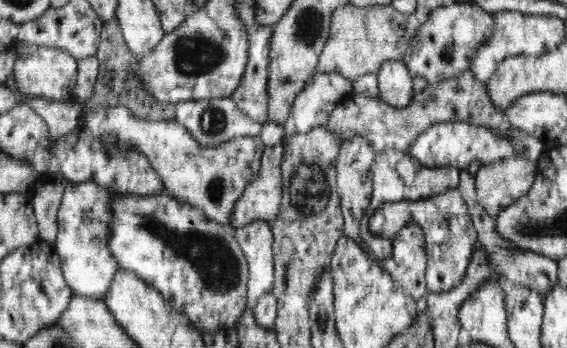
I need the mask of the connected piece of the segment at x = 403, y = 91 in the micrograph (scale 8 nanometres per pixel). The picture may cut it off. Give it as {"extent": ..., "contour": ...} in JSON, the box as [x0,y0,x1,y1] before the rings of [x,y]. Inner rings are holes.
{"extent":[377,61,413,108],"contour":[[[402,61],[383,62],[377,70],[379,97],[393,108],[405,108],[413,100],[413,77]]]}

